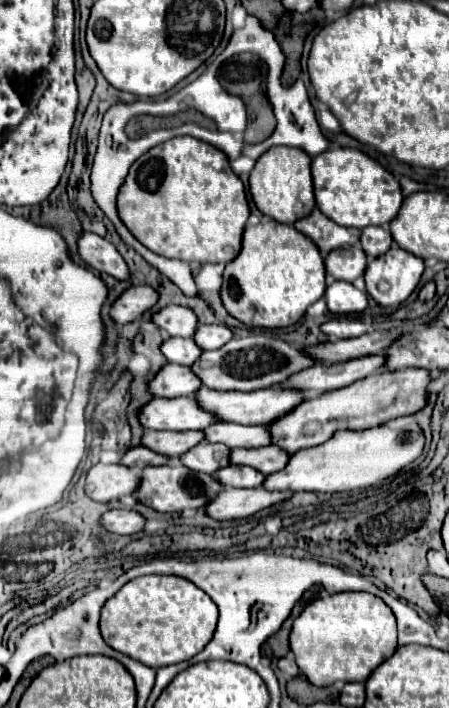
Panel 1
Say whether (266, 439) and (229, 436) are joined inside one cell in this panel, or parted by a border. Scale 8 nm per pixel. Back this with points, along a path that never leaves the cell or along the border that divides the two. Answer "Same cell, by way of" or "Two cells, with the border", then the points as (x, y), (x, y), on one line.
Same cell, by way of (247, 436)

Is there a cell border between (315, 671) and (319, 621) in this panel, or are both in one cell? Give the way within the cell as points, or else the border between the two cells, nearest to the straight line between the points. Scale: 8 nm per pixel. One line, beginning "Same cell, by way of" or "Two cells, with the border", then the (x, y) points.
Same cell, by way of (315, 646)

